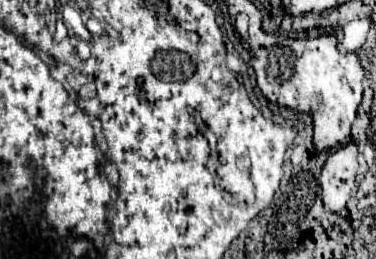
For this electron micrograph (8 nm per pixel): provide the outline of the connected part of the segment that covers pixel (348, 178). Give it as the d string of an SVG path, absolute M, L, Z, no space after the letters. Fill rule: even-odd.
M349 143L347 147L341 147L327 157L319 177L323 205L327 211L337 213L345 207L355 187L355 171L357 171L355 143Z

